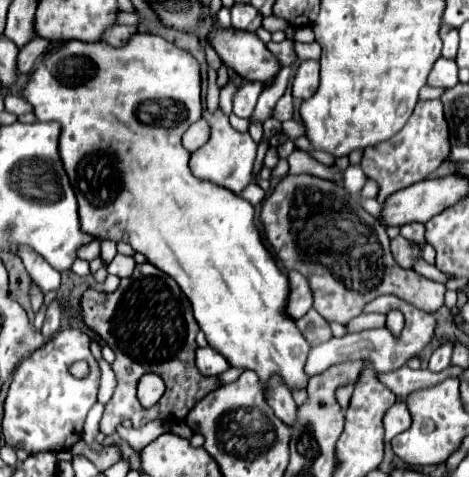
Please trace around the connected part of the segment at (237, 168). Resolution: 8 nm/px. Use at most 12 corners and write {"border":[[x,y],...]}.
{"border":[[216,110],[210,140],[192,152],[196,178],[240,194],[256,142]]}

